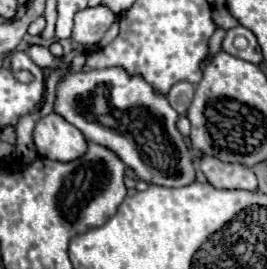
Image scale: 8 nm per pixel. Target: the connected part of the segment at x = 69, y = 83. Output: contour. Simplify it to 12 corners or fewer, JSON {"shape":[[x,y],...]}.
{"shape":[[120,66],[64,68],[54,112],[148,184],[180,188],[198,168],[178,112]]}

